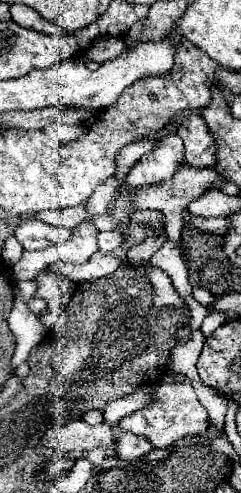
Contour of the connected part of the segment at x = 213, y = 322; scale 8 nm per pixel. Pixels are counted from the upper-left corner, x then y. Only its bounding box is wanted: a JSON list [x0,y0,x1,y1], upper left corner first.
[202,313,224,337]

